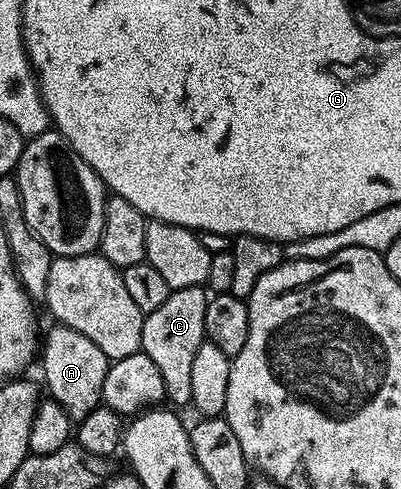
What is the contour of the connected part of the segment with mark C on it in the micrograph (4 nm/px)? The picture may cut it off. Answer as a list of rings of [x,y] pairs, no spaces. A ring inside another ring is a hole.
[[[203,287],[177,288],[169,291],[166,302],[162,302],[158,310],[147,313],[144,318],[140,347],[162,373],[165,397],[176,404],[188,406],[192,403],[190,373],[198,346],[206,343],[204,327],[209,299],[209,293]]]

